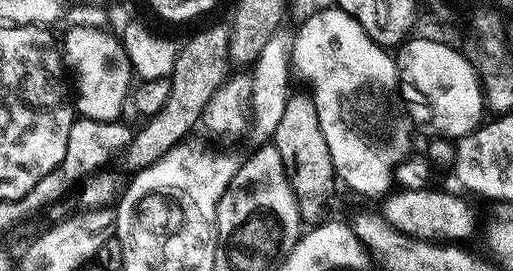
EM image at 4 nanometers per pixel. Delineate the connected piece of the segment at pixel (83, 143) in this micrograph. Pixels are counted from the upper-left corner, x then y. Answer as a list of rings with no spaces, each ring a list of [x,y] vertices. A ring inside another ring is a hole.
[[[82,117],[76,118],[74,125],[69,129],[69,142],[65,144],[65,157],[61,157],[61,165],[57,165],[57,169],[45,173],[45,177],[41,177],[43,187],[33,185],[33,189],[29,189],[29,193],[25,193],[25,197],[18,199],[18,206],[27,207],[29,214],[38,216],[44,210],[39,206],[39,199],[43,199],[45,209],[50,208],[66,191],[73,190],[72,192],[74,192],[88,177],[102,172],[102,167],[114,155],[122,156],[128,145],[131,144],[132,138],[132,128],[127,128],[123,121],[110,123]],[[39,191],[43,191],[43,195],[39,195]]]

